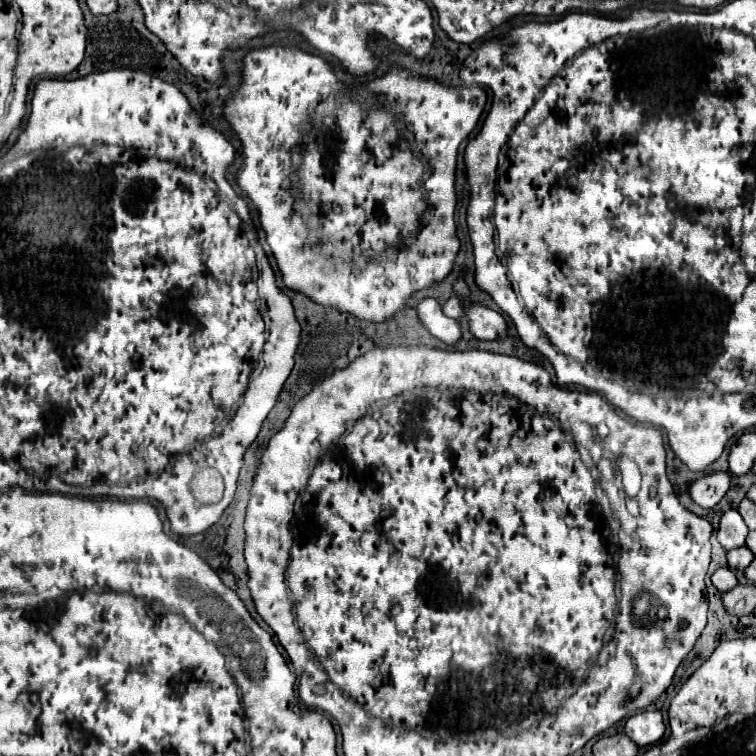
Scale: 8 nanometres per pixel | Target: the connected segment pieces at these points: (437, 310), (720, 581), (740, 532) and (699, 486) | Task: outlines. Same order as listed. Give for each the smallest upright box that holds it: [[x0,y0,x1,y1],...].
[[416,297,460,345],[712,569,738,591],[716,509,748,551],[690,471,730,509]]

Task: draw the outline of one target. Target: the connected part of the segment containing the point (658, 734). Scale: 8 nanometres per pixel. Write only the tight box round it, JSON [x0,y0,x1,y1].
[626,711,664,747]

